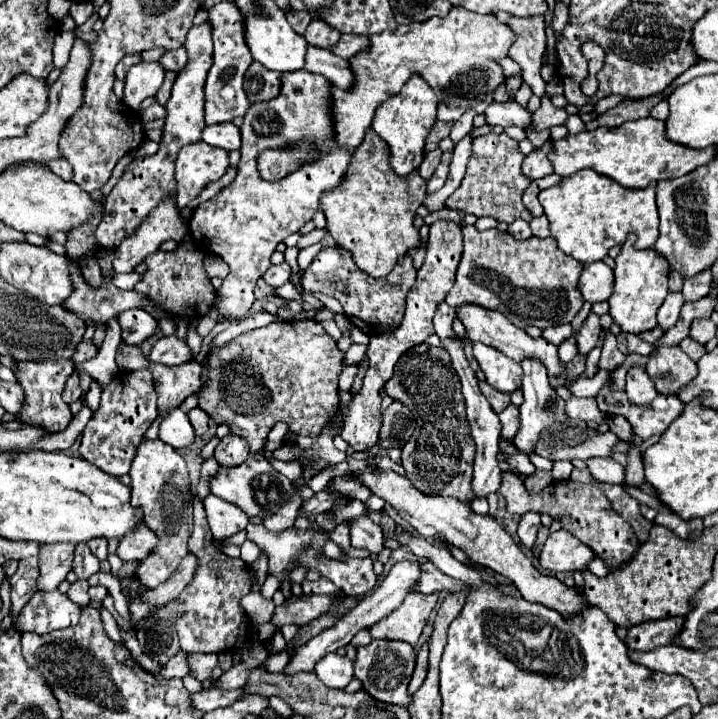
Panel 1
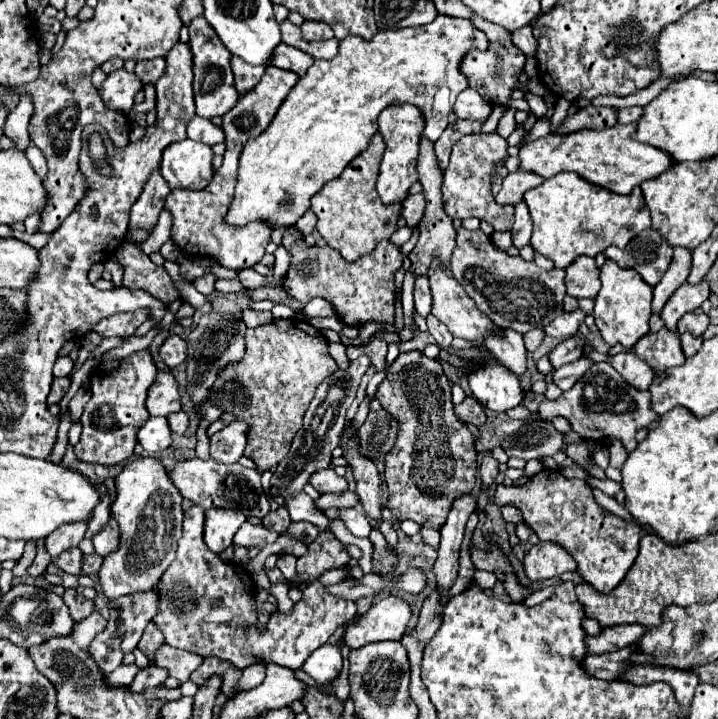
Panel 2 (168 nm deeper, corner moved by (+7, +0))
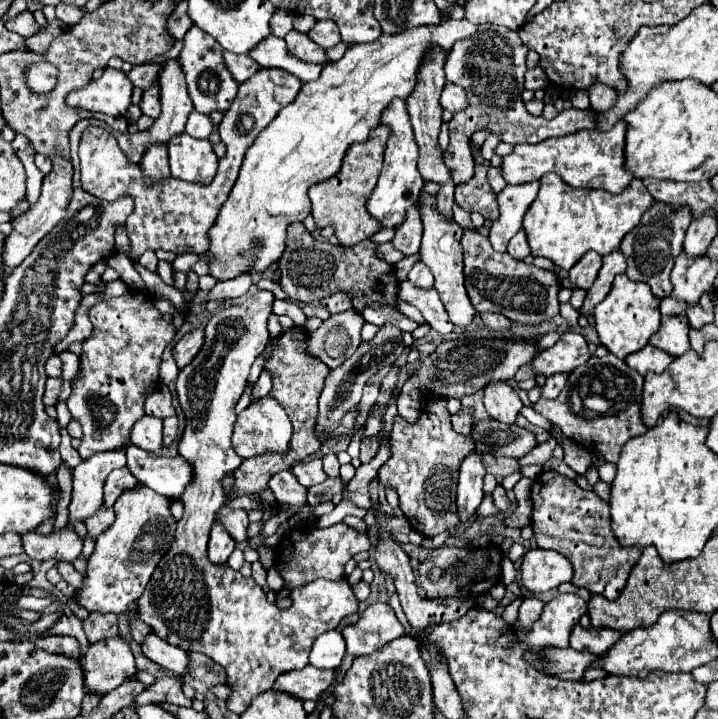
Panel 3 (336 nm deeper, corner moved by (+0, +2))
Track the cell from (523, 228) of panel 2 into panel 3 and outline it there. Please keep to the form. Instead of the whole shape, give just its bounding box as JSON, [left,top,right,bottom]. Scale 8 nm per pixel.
[507,229,531,259]

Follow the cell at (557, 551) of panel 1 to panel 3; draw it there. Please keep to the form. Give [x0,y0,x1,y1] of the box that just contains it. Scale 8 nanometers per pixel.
[521,549,573,593]

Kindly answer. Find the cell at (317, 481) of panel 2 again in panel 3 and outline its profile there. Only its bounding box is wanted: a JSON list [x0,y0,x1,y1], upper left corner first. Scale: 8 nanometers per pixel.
[293,459,329,487]

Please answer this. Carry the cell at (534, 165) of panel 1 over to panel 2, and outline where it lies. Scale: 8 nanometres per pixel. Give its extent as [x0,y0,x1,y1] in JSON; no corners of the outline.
[496,171,542,205]

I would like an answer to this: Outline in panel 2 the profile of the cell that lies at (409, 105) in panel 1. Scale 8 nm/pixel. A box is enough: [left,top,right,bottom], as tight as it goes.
[376,103,424,205]

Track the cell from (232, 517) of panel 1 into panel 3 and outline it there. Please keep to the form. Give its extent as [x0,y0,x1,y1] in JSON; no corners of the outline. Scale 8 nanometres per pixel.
[209,523,235,563]

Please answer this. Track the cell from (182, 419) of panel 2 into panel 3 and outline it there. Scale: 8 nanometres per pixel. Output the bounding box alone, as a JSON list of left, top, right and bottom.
[163,417,179,447]

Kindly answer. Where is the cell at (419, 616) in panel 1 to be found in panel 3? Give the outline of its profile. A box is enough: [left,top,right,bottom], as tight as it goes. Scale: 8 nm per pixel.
[341,603,403,669]

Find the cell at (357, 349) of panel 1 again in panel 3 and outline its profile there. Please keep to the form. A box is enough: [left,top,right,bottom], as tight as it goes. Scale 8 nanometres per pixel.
[363,307,417,331]

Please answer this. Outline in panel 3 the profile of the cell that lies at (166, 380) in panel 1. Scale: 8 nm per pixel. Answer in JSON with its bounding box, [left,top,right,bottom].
[145,383,175,417]

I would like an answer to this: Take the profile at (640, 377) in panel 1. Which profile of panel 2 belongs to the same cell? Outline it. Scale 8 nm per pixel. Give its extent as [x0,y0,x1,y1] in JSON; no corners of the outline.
[583,350,654,389]

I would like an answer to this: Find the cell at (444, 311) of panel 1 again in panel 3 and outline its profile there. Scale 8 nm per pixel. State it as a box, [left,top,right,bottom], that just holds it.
[409,263,433,289]

